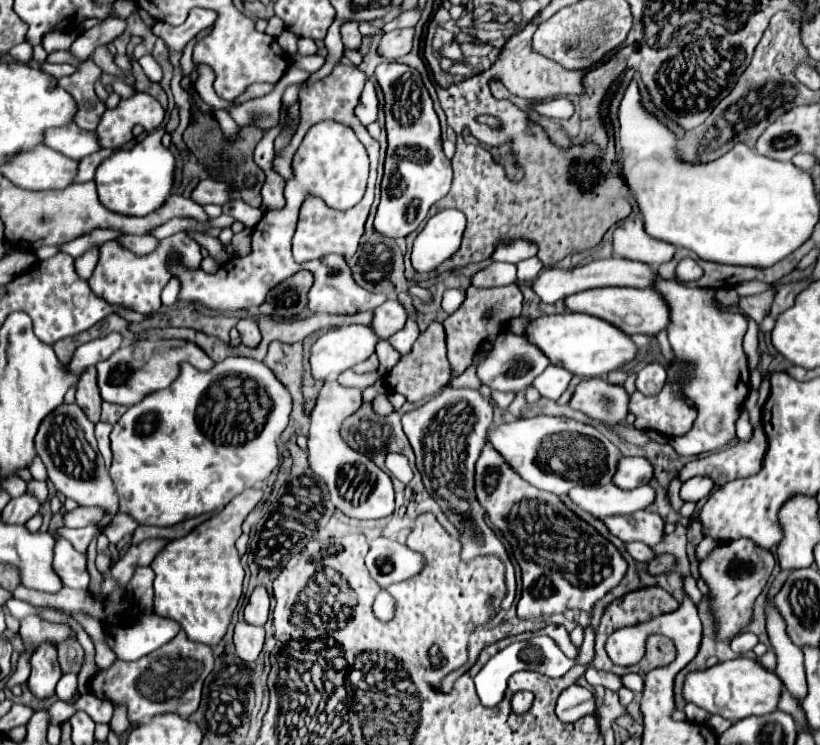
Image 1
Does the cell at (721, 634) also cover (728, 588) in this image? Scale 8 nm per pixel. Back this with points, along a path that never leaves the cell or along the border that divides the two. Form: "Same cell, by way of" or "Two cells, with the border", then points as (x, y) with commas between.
Same cell, by way of (727, 611)

